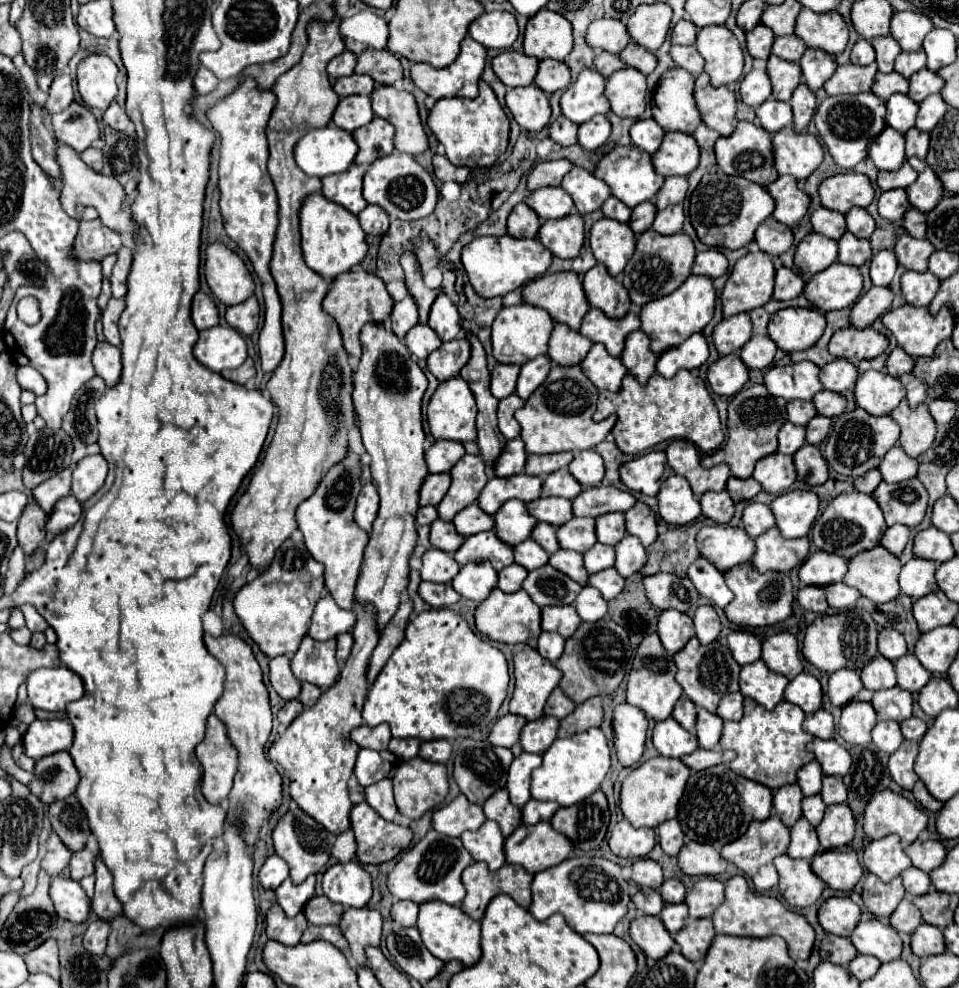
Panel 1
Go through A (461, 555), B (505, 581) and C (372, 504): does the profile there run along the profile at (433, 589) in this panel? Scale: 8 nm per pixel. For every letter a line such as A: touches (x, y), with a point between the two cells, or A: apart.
A: apart
B: apart
C: apart

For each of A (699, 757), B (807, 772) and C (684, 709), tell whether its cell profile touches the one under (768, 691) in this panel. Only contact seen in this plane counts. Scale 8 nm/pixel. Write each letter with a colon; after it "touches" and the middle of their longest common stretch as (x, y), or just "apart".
A: apart
B: apart
C: apart

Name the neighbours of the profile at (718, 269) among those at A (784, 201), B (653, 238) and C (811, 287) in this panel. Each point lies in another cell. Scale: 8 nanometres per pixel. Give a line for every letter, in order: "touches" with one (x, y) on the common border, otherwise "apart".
A: apart
B: touches (692, 264)
C: apart

